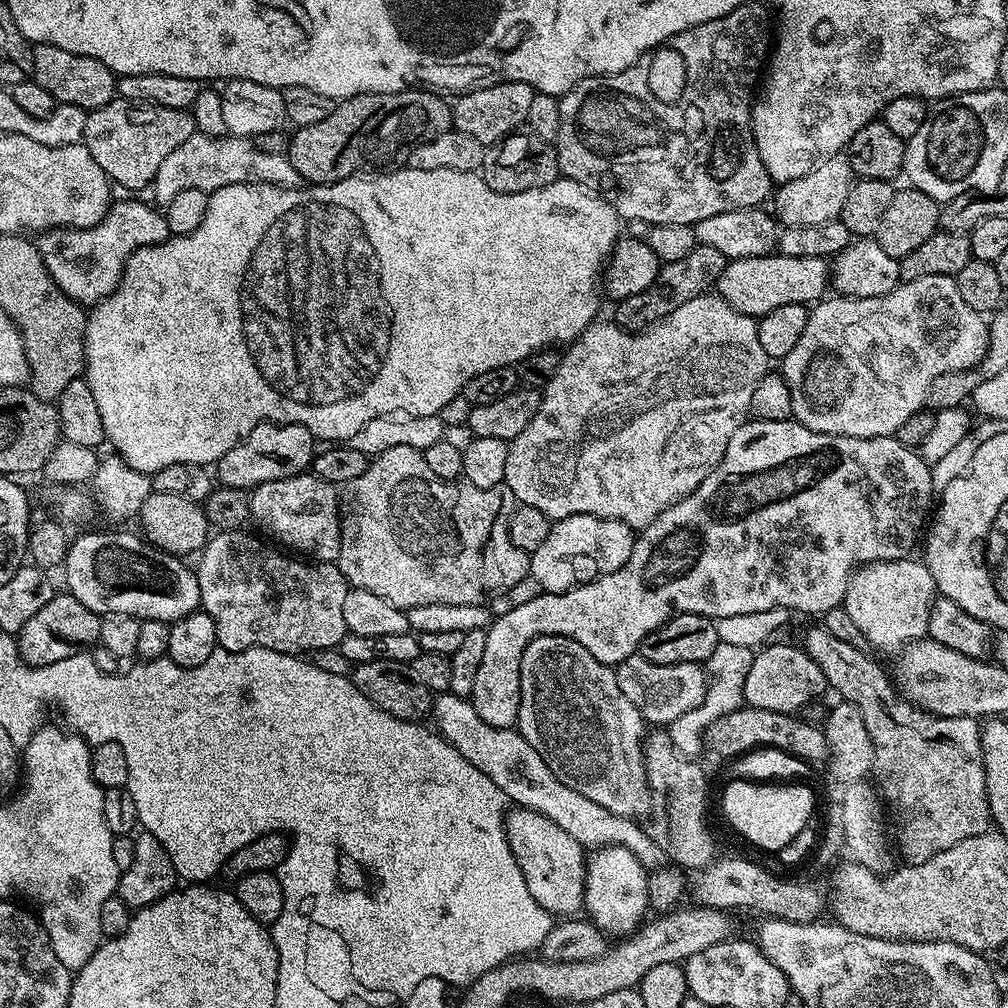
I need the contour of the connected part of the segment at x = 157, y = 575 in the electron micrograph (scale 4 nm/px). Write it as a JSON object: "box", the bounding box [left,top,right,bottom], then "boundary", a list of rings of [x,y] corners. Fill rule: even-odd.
{"box":[62,532,200,625],"boundary":[[[84,532],[80,537],[73,539],[68,545],[68,553],[62,565],[62,573],[64,572],[64,580],[68,583],[67,591],[74,597],[78,598],[78,602],[82,602],[82,606],[86,606],[90,610],[104,614],[113,612],[114,614],[130,614],[137,620],[157,620],[158,622],[166,622],[171,625],[174,620],[186,618],[186,614],[197,611],[200,608],[200,591],[198,590],[198,578],[195,571],[191,567],[187,568],[185,561],[179,556],[171,556],[168,552],[161,552],[159,548],[152,547],[147,539],[135,536],[132,532]]]}

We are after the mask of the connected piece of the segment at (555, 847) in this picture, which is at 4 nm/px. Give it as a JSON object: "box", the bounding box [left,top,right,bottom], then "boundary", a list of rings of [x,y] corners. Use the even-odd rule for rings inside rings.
{"box":[504,807,586,918],"boundary":[[[513,807],[504,817],[504,833],[510,850],[526,878],[526,890],[534,902],[556,918],[572,918],[584,908],[584,879],[586,878],[586,849],[562,826],[550,822],[530,808]]]}

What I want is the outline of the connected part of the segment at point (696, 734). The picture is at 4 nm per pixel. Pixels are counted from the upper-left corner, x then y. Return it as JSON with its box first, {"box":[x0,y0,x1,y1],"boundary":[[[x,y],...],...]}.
{"box":[670,644,753,758],"boundary":[[[720,644],[716,647],[714,654],[706,662],[708,689],[704,692],[704,701],[694,710],[682,714],[682,718],[678,718],[670,726],[670,735],[677,752],[689,758],[699,757],[699,752],[706,748],[708,727],[744,704],[744,683],[746,674],[750,674],[753,655],[753,649],[746,646]]]}

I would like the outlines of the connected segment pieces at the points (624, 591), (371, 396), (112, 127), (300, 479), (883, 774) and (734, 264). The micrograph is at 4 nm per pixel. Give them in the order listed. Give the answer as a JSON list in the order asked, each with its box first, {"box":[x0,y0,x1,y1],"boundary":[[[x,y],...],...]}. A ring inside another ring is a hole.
[{"box":[470,418,934,728],"boundary":[[[791,418],[786,420],[757,420],[749,419],[738,430],[734,430],[734,438],[730,438],[730,446],[726,446],[726,454],[722,454],[720,461],[702,478],[702,482],[690,494],[676,500],[666,510],[650,522],[650,526],[642,529],[636,536],[636,544],[632,547],[630,558],[626,566],[614,570],[605,576],[597,576],[586,584],[578,584],[567,592],[541,591],[538,598],[517,606],[515,610],[506,610],[506,614],[496,616],[486,629],[486,647],[482,654],[482,663],[478,666],[478,674],[474,677],[474,690],[470,697],[474,710],[478,710],[478,718],[486,722],[486,726],[495,728],[510,728],[516,724],[519,706],[519,666],[522,663],[522,654],[526,646],[539,636],[569,636],[577,640],[598,662],[615,666],[626,658],[637,655],[642,638],[658,626],[662,626],[678,612],[702,614],[716,620],[730,618],[730,614],[758,614],[758,610],[782,608],[796,612],[817,612],[823,614],[831,608],[843,605],[844,595],[852,574],[857,568],[865,564],[875,564],[886,560],[902,560],[913,555],[912,547],[921,539],[926,528],[926,521],[930,516],[930,509],[934,504],[932,490],[932,470],[924,461],[919,451],[902,446],[895,436],[879,436],[878,438],[854,438],[853,436],[835,436],[822,434],[802,426]]]},{"box":[84,166,622,474],"boundary":[[[405,166],[405,167],[403,167],[403,168],[397,168],[397,169],[395,169],[395,170],[392,170],[392,171],[389,171],[389,172],[388,172],[388,173],[387,173],[387,174],[368,174],[368,175],[364,175],[364,174],[354,174],[354,175],[352,175],[352,176],[351,176],[351,177],[350,177],[350,178],[346,178],[346,179],[345,179],[345,180],[339,180],[339,181],[338,181],[338,182],[334,182],[334,183],[333,183],[333,184],[318,184],[318,185],[315,185],[315,186],[301,186],[301,187],[299,187],[299,188],[279,188],[279,187],[278,187],[278,186],[274,186],[274,185],[273,185],[273,184],[235,184],[235,185],[234,185],[234,186],[222,186],[222,187],[221,187],[221,188],[220,188],[220,189],[218,189],[218,190],[217,190],[217,192],[214,192],[214,193],[211,193],[211,195],[209,195],[209,198],[208,198],[208,205],[207,205],[207,206],[206,206],[206,218],[202,218],[202,226],[198,226],[198,230],[194,230],[194,231],[193,231],[193,232],[191,232],[191,233],[190,233],[190,234],[186,234],[186,235],[185,235],[185,236],[173,236],[173,235],[169,235],[169,237],[168,237],[168,239],[167,239],[167,240],[164,240],[164,241],[162,241],[162,242],[161,242],[161,244],[151,244],[151,245],[150,245],[150,246],[146,246],[146,247],[145,247],[145,248],[139,248],[139,249],[138,249],[138,251],[136,251],[136,253],[134,253],[134,254],[133,254],[133,255],[132,255],[132,256],[131,256],[131,257],[130,257],[130,258],[129,258],[129,260],[128,260],[128,264],[127,264],[127,266],[125,266],[125,267],[124,267],[124,273],[123,273],[123,274],[122,274],[122,278],[121,278],[121,279],[120,279],[120,284],[119,284],[119,285],[118,285],[118,287],[117,287],[117,288],[116,288],[116,291],[115,291],[115,292],[111,292],[111,293],[110,293],[110,294],[109,294],[109,295],[108,295],[108,296],[107,296],[107,298],[105,298],[105,299],[104,299],[104,300],[101,300],[101,301],[100,301],[100,303],[99,303],[99,304],[97,304],[97,305],[95,305],[95,307],[93,307],[93,308],[92,308],[92,309],[91,309],[91,311],[89,311],[89,312],[88,312],[88,313],[87,313],[87,318],[88,318],[88,325],[87,325],[87,326],[86,326],[86,334],[85,334],[85,335],[84,335],[84,366],[85,366],[85,369],[86,369],[86,379],[87,379],[87,382],[88,382],[88,385],[89,385],[89,386],[90,386],[90,392],[91,392],[91,393],[92,393],[92,394],[94,394],[94,402],[95,402],[95,403],[97,403],[97,405],[98,405],[98,414],[102,414],[102,426],[103,426],[103,427],[104,427],[104,434],[105,434],[105,437],[106,437],[106,440],[107,440],[107,443],[108,443],[108,444],[109,444],[109,445],[110,445],[110,444],[111,444],[111,443],[112,443],[112,444],[113,444],[113,446],[114,446],[114,447],[116,447],[116,448],[113,448],[113,449],[115,449],[115,451],[116,451],[116,452],[117,452],[117,453],[118,453],[118,454],[119,454],[119,455],[120,455],[120,457],[121,457],[121,458],[123,458],[123,460],[125,460],[125,461],[126,461],[126,462],[127,462],[127,463],[128,463],[128,464],[129,464],[129,465],[130,465],[130,466],[134,466],[134,468],[135,468],[135,469],[136,469],[136,470],[138,470],[138,471],[139,471],[139,472],[146,472],[146,473],[149,473],[149,474],[155,474],[155,473],[156,473],[156,472],[157,472],[157,471],[158,471],[158,470],[162,470],[162,469],[163,469],[163,468],[165,468],[165,467],[166,467],[166,466],[174,466],[174,465],[175,465],[175,464],[203,464],[203,465],[205,465],[205,466],[212,466],[212,465],[215,465],[215,463],[216,463],[216,461],[218,461],[218,460],[220,460],[220,459],[221,459],[221,458],[222,458],[222,454],[226,454],[226,450],[230,450],[230,449],[231,449],[231,448],[233,448],[233,447],[234,447],[234,446],[238,446],[238,442],[239,442],[239,441],[240,441],[240,440],[244,440],[244,439],[245,439],[245,438],[246,438],[246,434],[250,434],[250,430],[254,430],[254,426],[258,426],[258,425],[259,425],[259,424],[263,424],[263,423],[265,423],[265,422],[275,422],[275,423],[277,423],[277,424],[301,424],[301,425],[302,425],[302,426],[306,426],[306,430],[310,430],[310,431],[311,431],[311,432],[312,432],[312,434],[313,434],[313,436],[315,436],[315,437],[316,437],[316,439],[317,439],[317,441],[320,441],[320,442],[346,442],[346,441],[347,441],[347,440],[348,440],[348,439],[349,439],[349,438],[350,438],[350,437],[351,437],[351,436],[353,436],[353,435],[354,435],[354,434],[358,434],[358,430],[362,430],[362,426],[366,426],[366,422],[370,422],[370,421],[371,421],[371,420],[373,420],[373,419],[374,419],[374,418],[378,418],[378,417],[379,417],[379,416],[395,416],[395,415],[397,415],[397,414],[407,414],[407,415],[409,415],[409,416],[434,416],[434,415],[437,415],[437,414],[439,414],[439,412],[440,412],[440,411],[441,411],[441,410],[442,410],[442,406],[446,406],[446,402],[450,402],[450,398],[454,398],[454,397],[455,397],[455,396],[459,396],[459,395],[461,395],[461,393],[463,393],[463,391],[464,391],[464,387],[465,387],[465,386],[466,386],[466,382],[470,382],[470,378],[474,378],[474,374],[486,374],[486,370],[494,370],[494,369],[495,369],[495,368],[511,368],[511,367],[513,367],[513,366],[517,366],[517,365],[520,365],[520,364],[521,364],[521,363],[523,363],[523,362],[524,362],[524,361],[525,361],[525,360],[527,360],[527,359],[528,359],[528,357],[530,357],[530,356],[533,356],[533,355],[535,355],[535,354],[536,354],[536,353],[538,353],[538,352],[542,352],[542,351],[545,351],[545,349],[547,349],[547,348],[548,348],[548,347],[549,347],[549,346],[556,346],[556,345],[552,345],[552,344],[556,344],[556,343],[560,343],[560,346],[567,346],[567,345],[569,345],[569,344],[571,344],[571,343],[572,343],[572,341],[573,341],[573,340],[577,340],[577,339],[578,339],[578,338],[579,338],[579,336],[580,336],[580,335],[581,335],[581,334],[582,334],[582,330],[586,330],[586,329],[587,329],[587,328],[588,328],[588,327],[590,327],[590,326],[591,326],[591,325],[592,325],[592,324],[593,324],[593,323],[594,323],[594,321],[595,321],[595,320],[596,320],[596,319],[597,319],[597,316],[596,316],[596,311],[598,311],[598,310],[599,310],[599,308],[600,308],[600,296],[601,296],[601,300],[602,300],[602,273],[603,273],[603,270],[604,270],[604,265],[605,265],[605,263],[606,263],[606,261],[607,261],[607,258],[608,258],[608,255],[610,255],[610,253],[611,253],[611,252],[612,252],[612,248],[613,248],[613,247],[614,247],[614,245],[615,245],[615,244],[616,244],[616,241],[617,241],[617,240],[619,240],[619,239],[620,239],[620,237],[621,237],[621,235],[622,235],[622,229],[620,229],[620,227],[622,227],[622,221],[621,221],[621,219],[620,219],[620,217],[619,217],[619,216],[617,216],[617,214],[616,214],[616,212],[615,212],[615,211],[614,211],[614,209],[612,209],[612,208],[611,208],[611,206],[610,206],[610,205],[609,205],[609,204],[608,204],[608,203],[607,203],[607,202],[606,202],[606,201],[604,201],[604,200],[603,200],[603,198],[602,198],[602,197],[600,197],[600,196],[597,196],[597,195],[596,195],[596,193],[595,193],[595,192],[592,192],[592,191],[591,191],[591,190],[589,190],[589,188],[587,188],[587,187],[586,187],[586,186],[582,186],[582,185],[581,185],[581,184],[579,184],[579,183],[578,183],[578,182],[574,182],[574,181],[573,181],[573,180],[570,180],[570,179],[567,179],[567,178],[561,178],[561,179],[559,179],[559,180],[556,180],[556,181],[554,181],[554,183],[553,183],[553,184],[551,184],[551,185],[550,185],[550,186],[546,186],[546,187],[545,187],[545,188],[539,188],[539,189],[538,189],[538,190],[526,190],[526,191],[525,191],[525,192],[519,192],[519,193],[518,193],[518,194],[502,194],[502,193],[501,193],[501,192],[495,192],[495,191],[494,191],[494,190],[490,190],[490,186],[486,186],[486,182],[485,182],[485,181],[484,181],[484,177],[483,177],[483,175],[480,175],[480,174],[477,174],[477,173],[474,173],[474,172],[463,172],[463,171],[462,171],[462,170],[414,170],[414,169],[413,169],[413,168],[410,168],[410,167],[407,167],[407,166]]]},{"box":[82,98,196,190],"boundary":[[[117,98],[111,100],[106,106],[89,111],[82,142],[90,150],[90,154],[94,154],[94,162],[102,166],[102,170],[108,175],[113,185],[121,184],[124,188],[141,190],[151,185],[153,178],[158,174],[158,166],[162,166],[167,156],[196,132],[196,123],[191,111],[167,108],[164,104],[145,104]]]},{"box":[250,474,340,562],"boundary":[[[311,474],[260,484],[250,492],[250,516],[270,535],[277,536],[285,544],[285,549],[293,548],[288,550],[301,557],[311,558],[316,562],[335,562],[338,558],[340,502],[337,485],[328,484],[322,478]]]},{"box":[802,626,992,864],"boundary":[[[817,626],[806,629],[802,647],[806,654],[810,654],[810,658],[814,658],[814,662],[820,664],[825,685],[831,691],[833,688],[841,701],[854,705],[858,714],[862,714],[862,722],[874,746],[874,784],[883,803],[890,809],[891,819],[892,816],[896,819],[894,840],[896,844],[900,843],[900,852],[907,863],[921,864],[934,858],[934,854],[942,854],[942,850],[958,846],[958,842],[963,842],[965,838],[974,838],[989,831],[992,811],[988,809],[986,770],[980,745],[982,724],[979,719],[970,716],[933,716],[909,704],[894,687],[889,673],[887,676],[867,651],[834,638],[828,628]]]},{"box":[714,254,830,318],"boundary":[[[779,254],[738,258],[729,260],[714,288],[734,310],[759,318],[770,314],[770,310],[778,310],[778,306],[815,305],[829,291],[830,264],[825,258],[790,258]]]}]

